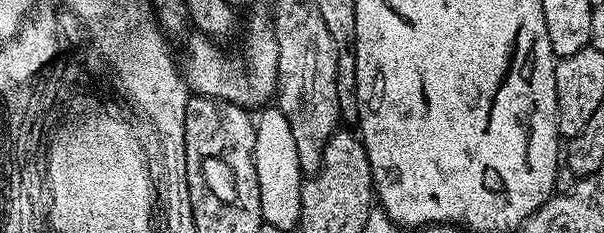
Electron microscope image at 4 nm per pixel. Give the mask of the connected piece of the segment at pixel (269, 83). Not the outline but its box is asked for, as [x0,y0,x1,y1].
[181,27,279,110]

